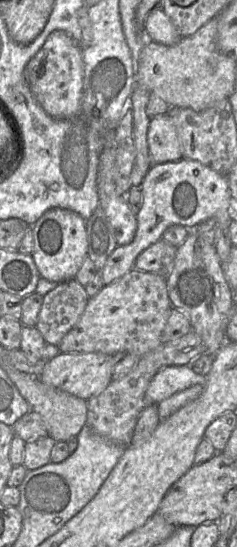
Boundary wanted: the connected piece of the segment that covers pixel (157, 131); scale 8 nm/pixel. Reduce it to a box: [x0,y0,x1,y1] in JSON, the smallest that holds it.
[147,114,183,165]

